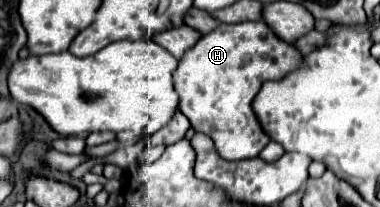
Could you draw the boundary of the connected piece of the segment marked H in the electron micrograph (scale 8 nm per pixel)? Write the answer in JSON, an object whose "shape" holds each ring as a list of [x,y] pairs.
{"shape":[[[244,21],[236,25],[218,25],[212,33],[202,35],[194,47],[190,47],[178,61],[178,67],[174,69],[172,81],[174,89],[178,91],[180,103],[178,109],[190,119],[192,127],[200,133],[208,133],[212,137],[220,157],[228,161],[258,157],[258,153],[268,143],[268,135],[262,133],[260,123],[256,121],[256,115],[252,113],[252,99],[254,93],[260,91],[260,85],[264,81],[280,79],[286,73],[290,73],[294,67],[298,67],[302,61],[302,55],[294,45],[276,39],[276,35],[264,25],[264,21]]]}

